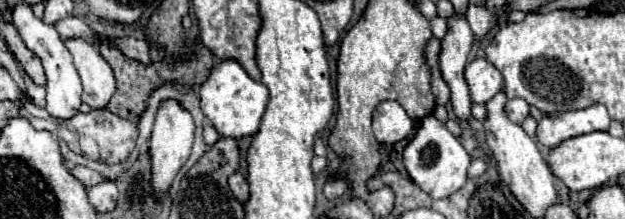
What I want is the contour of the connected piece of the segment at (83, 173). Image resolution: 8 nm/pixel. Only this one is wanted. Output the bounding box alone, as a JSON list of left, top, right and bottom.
[71,166,107,186]

